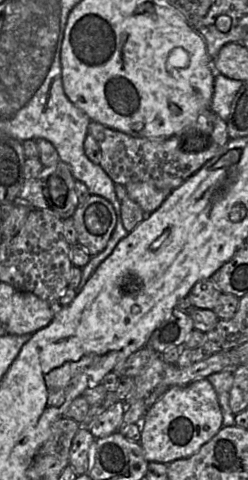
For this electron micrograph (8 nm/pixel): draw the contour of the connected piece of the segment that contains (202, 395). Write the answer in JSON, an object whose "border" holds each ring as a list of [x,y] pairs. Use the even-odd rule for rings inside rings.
{"border":[[[207,378],[196,380],[186,386],[170,387],[149,409],[141,422],[141,438],[144,458],[148,462],[168,464],[177,459],[184,459],[195,454],[223,427],[223,415],[217,393]]]}

